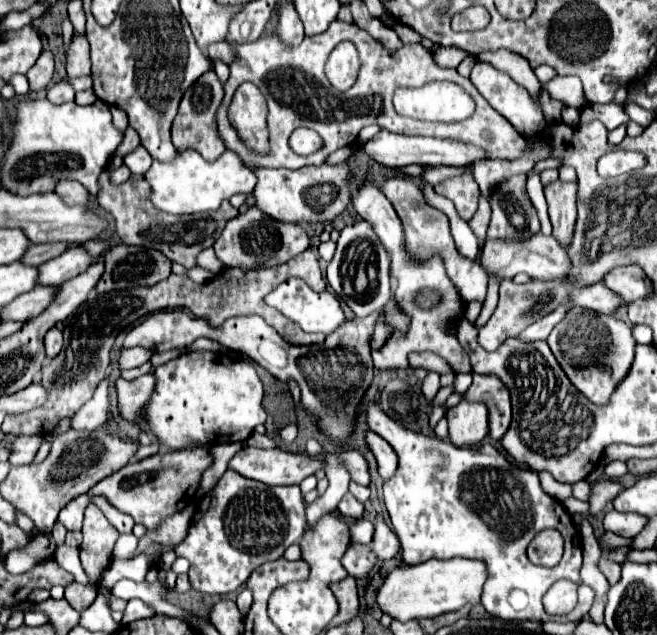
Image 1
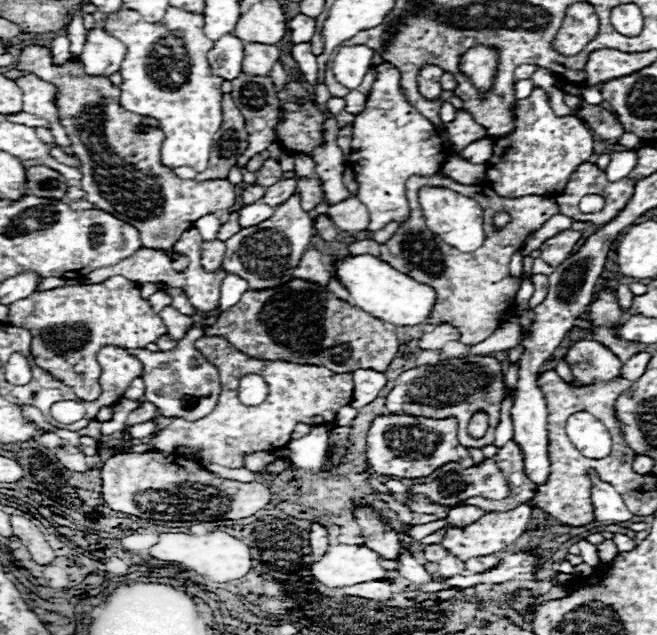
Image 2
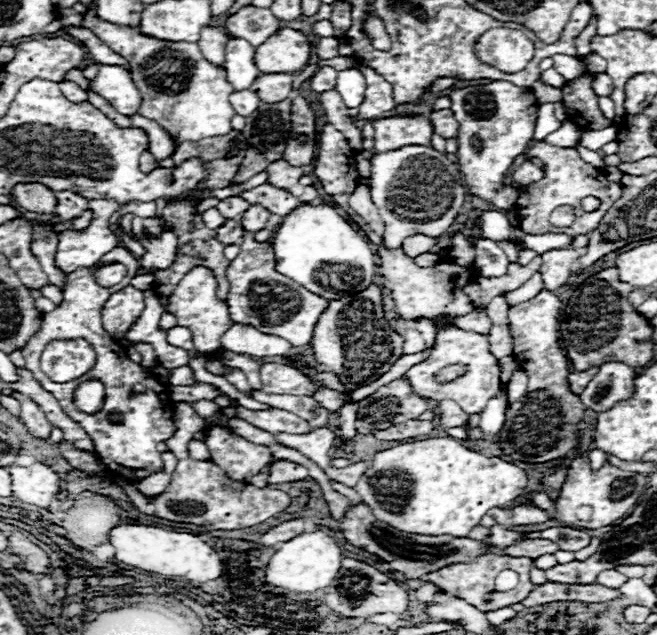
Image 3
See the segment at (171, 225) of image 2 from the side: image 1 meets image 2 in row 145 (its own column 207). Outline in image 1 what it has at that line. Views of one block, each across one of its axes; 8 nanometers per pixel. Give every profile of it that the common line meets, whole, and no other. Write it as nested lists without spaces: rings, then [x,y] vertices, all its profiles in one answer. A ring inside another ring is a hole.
[[[214,70],[202,74],[198,78],[198,82],[194,82],[184,92],[178,114],[172,122],[172,142],[176,148],[192,148],[192,150],[200,152],[202,158],[208,162],[214,162],[216,156],[220,156],[226,150],[224,144],[220,142],[220,138],[216,138],[216,122],[214,122],[220,100],[222,100],[222,82]]]

